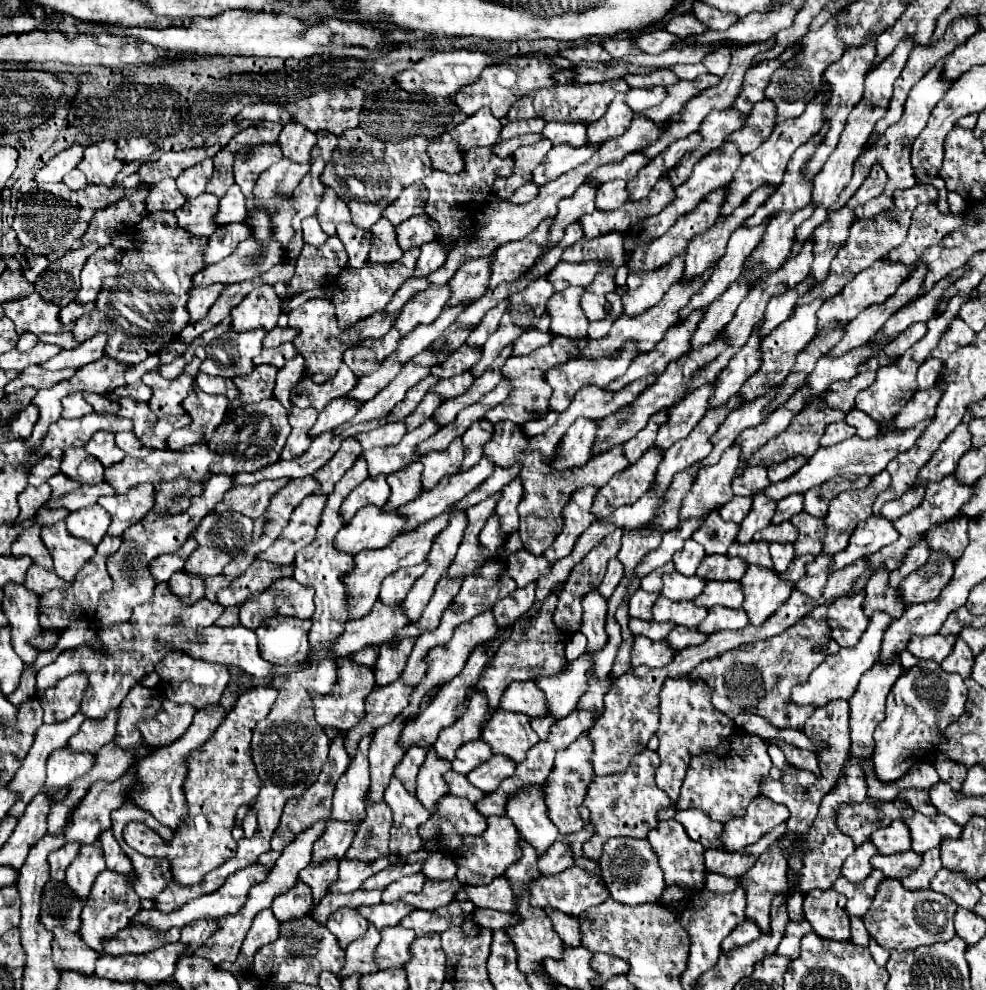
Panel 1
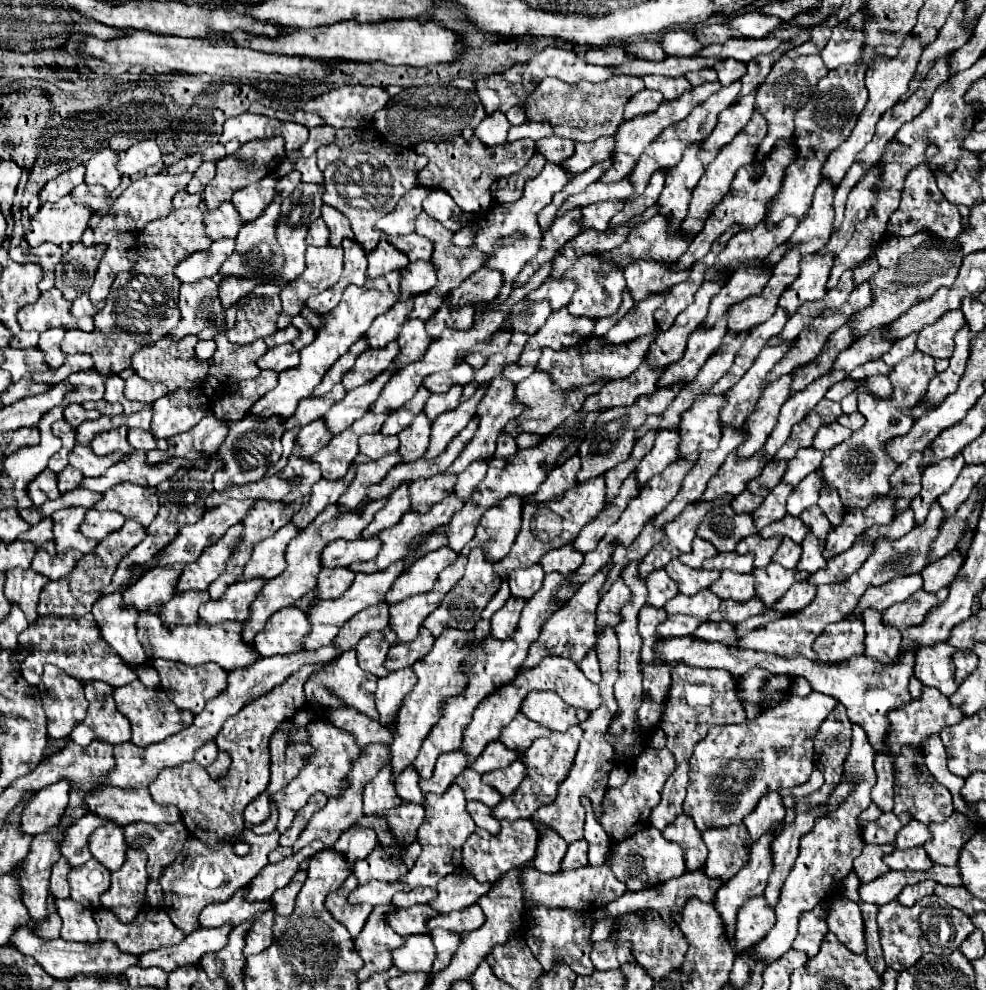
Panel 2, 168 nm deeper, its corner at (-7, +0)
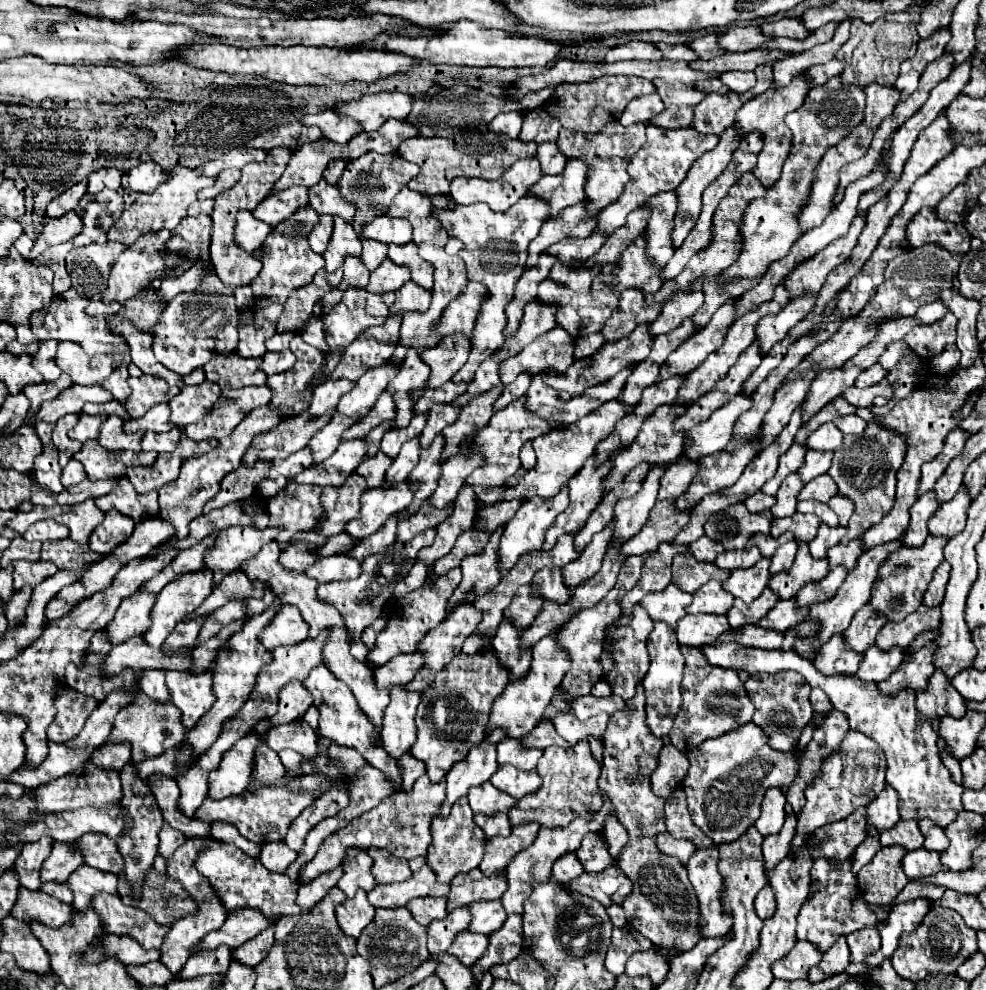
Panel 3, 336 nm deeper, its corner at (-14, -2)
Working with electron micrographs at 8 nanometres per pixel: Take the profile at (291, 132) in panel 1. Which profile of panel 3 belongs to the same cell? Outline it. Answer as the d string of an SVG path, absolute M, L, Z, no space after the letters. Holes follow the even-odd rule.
M324 179L318 181L314 187L310 187L310 205L318 215L324 215L324 213L338 215L346 223L352 223L354 215L356 215L356 205L346 201L340 195L338 187L326 183Z

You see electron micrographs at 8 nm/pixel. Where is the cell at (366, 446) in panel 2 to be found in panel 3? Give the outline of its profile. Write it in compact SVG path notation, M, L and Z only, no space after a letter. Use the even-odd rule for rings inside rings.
M378 451L374 457L364 459L364 461L360 463L358 469L356 469L356 473L366 479L368 489L376 489L376 487L382 487L384 475L386 475L390 463L392 463L392 459L386 457L382 451Z

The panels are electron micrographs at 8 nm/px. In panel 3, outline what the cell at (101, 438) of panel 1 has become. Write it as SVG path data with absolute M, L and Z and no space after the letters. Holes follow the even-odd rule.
M108 416L108 421L102 425L102 431L100 431L100 439L98 443L102 447L106 447L108 451L127 450L141 451L140 434L128 434L124 433L122 429L122 423L124 419L116 416Z

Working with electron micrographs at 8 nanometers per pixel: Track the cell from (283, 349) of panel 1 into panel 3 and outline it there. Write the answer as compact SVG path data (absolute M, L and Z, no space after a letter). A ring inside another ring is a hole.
M284 349L280 353L266 353L262 357L262 365L260 369L266 373L266 375L272 375L272 373L280 373L280 371L286 371L290 369L292 365L296 363L296 357L290 349Z

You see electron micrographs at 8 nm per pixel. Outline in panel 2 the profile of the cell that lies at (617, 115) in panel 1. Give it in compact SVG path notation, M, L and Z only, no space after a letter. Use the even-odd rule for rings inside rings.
M615 135L599 137L599 141L591 141L591 143L579 141L579 143L575 143L575 153L567 161L563 161L563 167L577 175L577 173L589 169L591 165L609 159L613 147L615 147Z

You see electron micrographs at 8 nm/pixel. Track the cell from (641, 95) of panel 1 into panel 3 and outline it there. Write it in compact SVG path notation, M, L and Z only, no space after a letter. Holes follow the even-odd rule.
M650 93L646 97L638 97L638 99L632 99L626 107L626 111L622 111L622 117L620 117L620 123L624 127L632 125L632 123L648 123L648 119L652 115L658 115L660 111L664 109L664 103L660 99L658 93Z

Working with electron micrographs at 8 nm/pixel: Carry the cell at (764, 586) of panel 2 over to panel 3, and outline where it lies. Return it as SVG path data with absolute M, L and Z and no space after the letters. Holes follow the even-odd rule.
M798 543L794 565L770 577L770 589L780 599L792 599L806 583L814 583L828 575L828 559L814 559L808 551L808 543Z

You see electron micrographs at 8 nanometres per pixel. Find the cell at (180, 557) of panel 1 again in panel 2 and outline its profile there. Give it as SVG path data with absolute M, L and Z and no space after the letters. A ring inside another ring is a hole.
M153 567L135 585L123 591L123 605L135 605L139 611L147 611L151 605L165 605L175 593L175 581L179 581L179 569Z

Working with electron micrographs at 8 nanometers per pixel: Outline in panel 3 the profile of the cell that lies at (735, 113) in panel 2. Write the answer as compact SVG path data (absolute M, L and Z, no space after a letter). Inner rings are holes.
M730 127L722 133L720 137L720 143L708 151L706 155L702 155L702 159L698 159L698 163L694 163L694 167L690 167L686 179L676 187L676 195L678 195L678 211L674 215L674 231L672 231L672 239L674 239L674 249L678 249L682 245L682 241L686 239L686 235L692 231L694 223L698 221L698 215L700 215L700 209L702 209L702 191L726 169L732 153L736 151L740 139L736 135L736 131Z

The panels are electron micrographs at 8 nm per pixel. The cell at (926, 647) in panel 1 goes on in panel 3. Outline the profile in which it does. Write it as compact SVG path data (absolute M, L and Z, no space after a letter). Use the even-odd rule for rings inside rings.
M938 669L930 677L928 689L916 695L916 707L918 711L922 711L922 719L930 719L930 723L934 719L942 719L944 715L950 715L954 719L966 715L962 695L958 695L958 691L954 691L954 687L946 683L946 677Z

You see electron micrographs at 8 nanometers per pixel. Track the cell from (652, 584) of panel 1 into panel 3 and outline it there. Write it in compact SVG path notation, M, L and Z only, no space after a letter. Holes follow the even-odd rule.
M668 585L664 591L654 591L646 595L642 599L642 607L646 609L652 621L664 621L670 623L670 627L676 627L676 621L686 615L690 599L690 593L684 593L676 585Z

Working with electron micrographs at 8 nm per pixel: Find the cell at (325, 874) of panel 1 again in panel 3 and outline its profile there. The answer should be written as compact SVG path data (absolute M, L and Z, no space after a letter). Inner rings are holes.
M358 891L354 899L346 899L344 905L336 907L336 921L342 933L358 939L360 931L374 919L374 907L368 903L366 891Z

